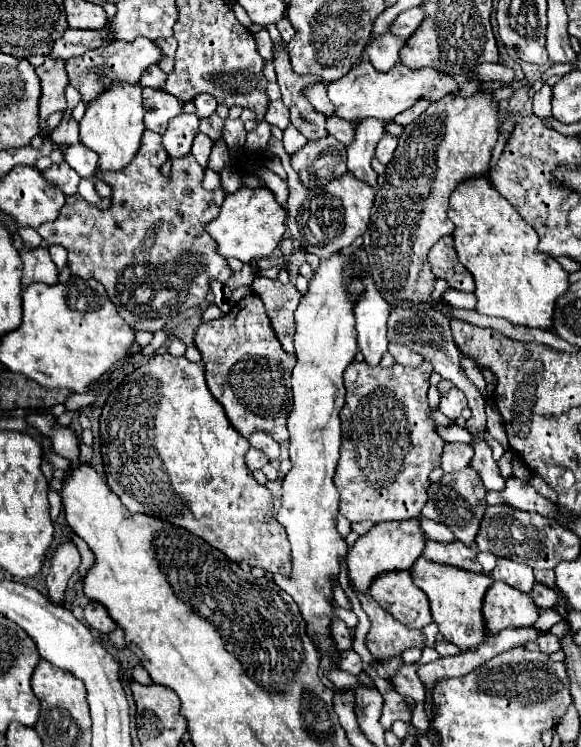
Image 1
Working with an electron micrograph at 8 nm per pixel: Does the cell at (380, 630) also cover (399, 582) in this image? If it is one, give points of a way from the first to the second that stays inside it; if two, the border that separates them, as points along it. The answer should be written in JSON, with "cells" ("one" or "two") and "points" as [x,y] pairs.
{"cells":"two","points":[[368,592],[379,605],[383,606],[387,613],[390,613],[405,627],[422,630]]}

